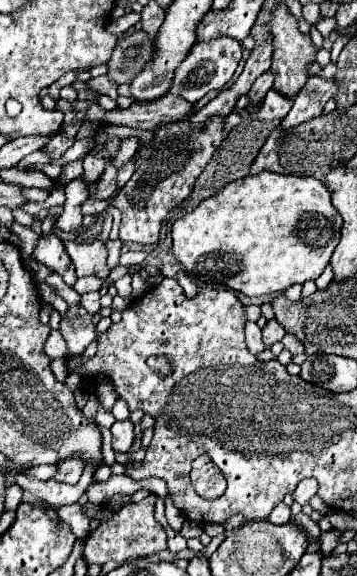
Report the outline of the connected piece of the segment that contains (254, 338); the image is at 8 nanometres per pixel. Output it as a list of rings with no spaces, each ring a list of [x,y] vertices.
[[[248,321],[246,327],[244,327],[244,331],[246,331],[246,345],[248,345],[248,349],[250,349],[252,355],[258,355],[260,351],[265,350],[262,335],[260,335],[260,327],[254,321]]]

